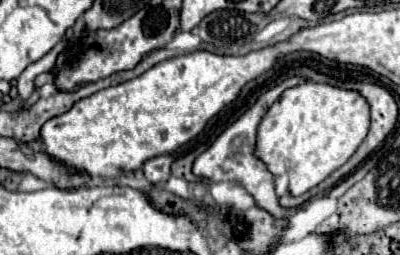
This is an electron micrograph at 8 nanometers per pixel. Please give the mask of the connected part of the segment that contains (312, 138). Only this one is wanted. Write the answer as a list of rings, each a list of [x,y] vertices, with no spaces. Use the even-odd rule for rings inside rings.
[[[305,80],[287,88],[267,110],[257,130],[255,152],[275,176],[283,174],[285,162],[289,162],[289,192],[299,196],[323,182],[353,156],[367,136],[369,118],[369,102],[357,90],[343,90],[331,84]]]

